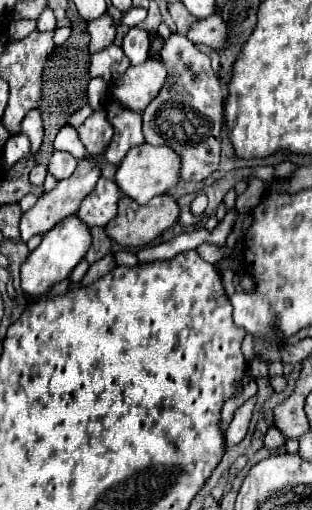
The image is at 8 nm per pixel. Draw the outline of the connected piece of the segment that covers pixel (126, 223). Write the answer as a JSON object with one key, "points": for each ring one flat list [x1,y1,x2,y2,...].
{"points":[[122,195,118,201,118,215,112,223,106,225,106,233,112,241,116,241,122,247,146,247,150,245,156,237,160,237,168,227,172,227,180,217,180,207,170,195,160,195,156,201,148,205,138,205,130,197]]}

